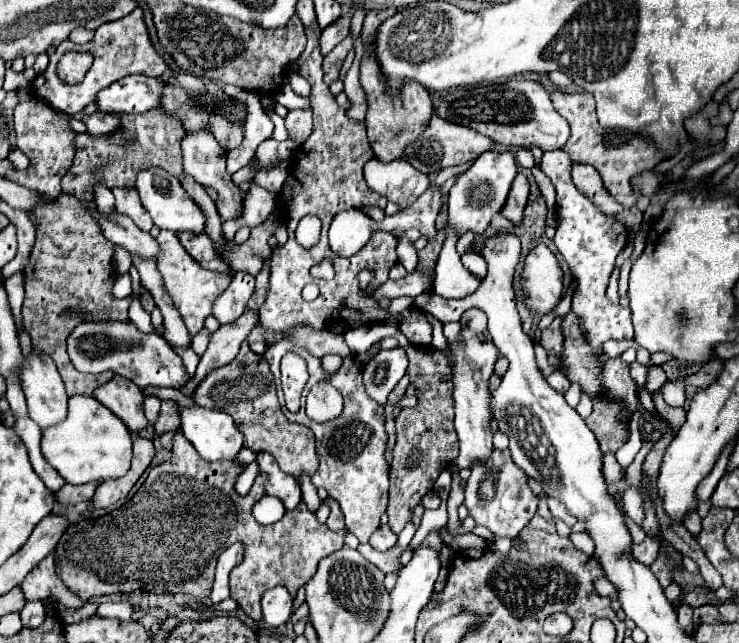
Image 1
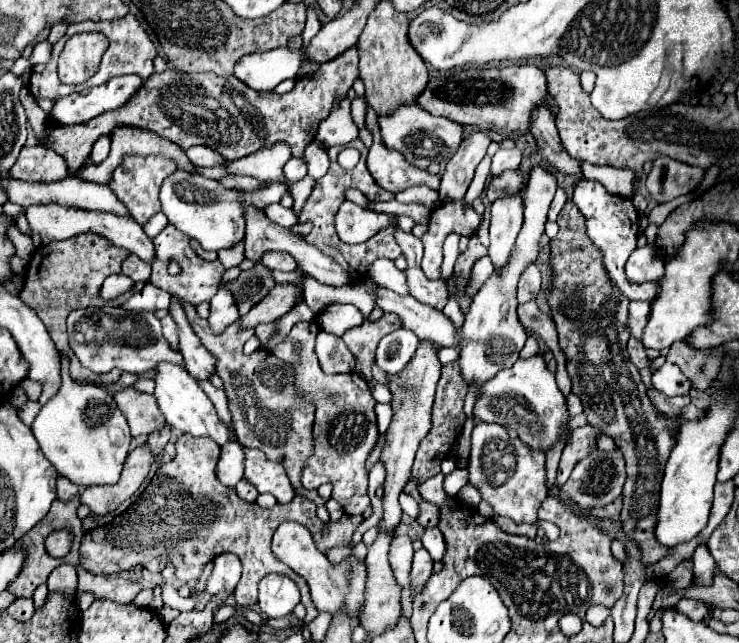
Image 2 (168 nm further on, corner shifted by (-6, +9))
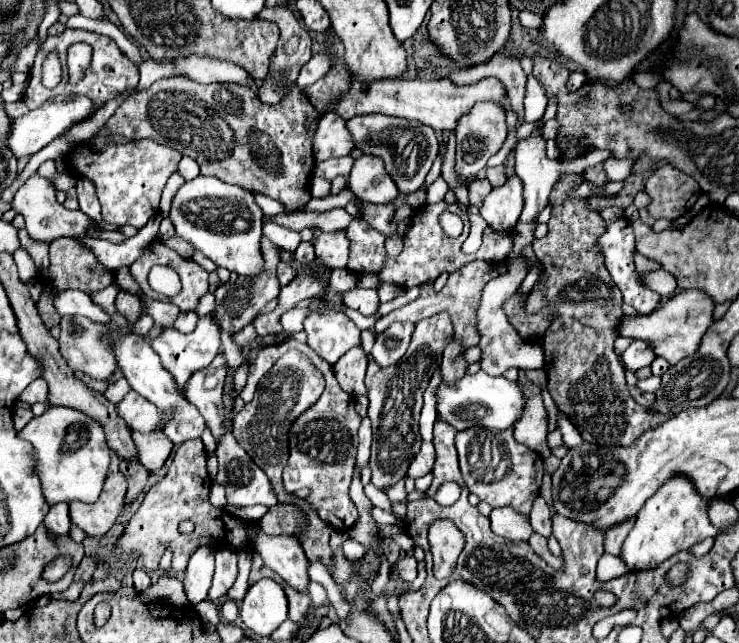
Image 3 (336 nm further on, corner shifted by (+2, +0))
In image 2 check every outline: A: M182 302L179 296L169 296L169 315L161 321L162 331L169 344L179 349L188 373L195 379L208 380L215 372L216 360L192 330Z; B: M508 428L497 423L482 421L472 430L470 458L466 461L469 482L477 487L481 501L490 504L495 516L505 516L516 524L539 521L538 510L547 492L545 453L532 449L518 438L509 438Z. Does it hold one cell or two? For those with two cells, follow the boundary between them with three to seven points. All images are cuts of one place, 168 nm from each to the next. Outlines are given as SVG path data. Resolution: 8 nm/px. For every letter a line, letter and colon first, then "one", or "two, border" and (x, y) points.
A: two, border (169, 314), (177, 329), (179, 348)
B: one

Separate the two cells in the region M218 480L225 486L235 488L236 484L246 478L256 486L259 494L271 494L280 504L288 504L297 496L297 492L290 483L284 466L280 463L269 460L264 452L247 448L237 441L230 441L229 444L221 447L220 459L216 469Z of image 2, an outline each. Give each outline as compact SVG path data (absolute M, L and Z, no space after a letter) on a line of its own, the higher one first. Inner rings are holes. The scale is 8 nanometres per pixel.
M230 441L229 444L221 447L216 472L218 480L225 486L235 488L244 476L244 447L237 441Z
M244 447L244 476L256 486L259 494L271 494L280 504L288 504L297 496L284 466L269 460L264 452Z

